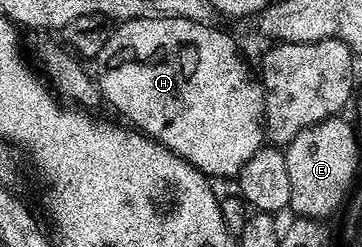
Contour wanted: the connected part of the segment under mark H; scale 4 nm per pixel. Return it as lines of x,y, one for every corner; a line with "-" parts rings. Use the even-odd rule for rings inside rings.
189,18
122,21
99,52
94,61
94,71
97,73
100,97
108,100
124,116
124,121
130,122
144,136
165,145
182,160
189,161
204,176
235,178
249,158
253,158
253,154
264,147
264,91
262,83
256,77
254,80
250,70
243,65
243,56
234,38
215,27
193,22

